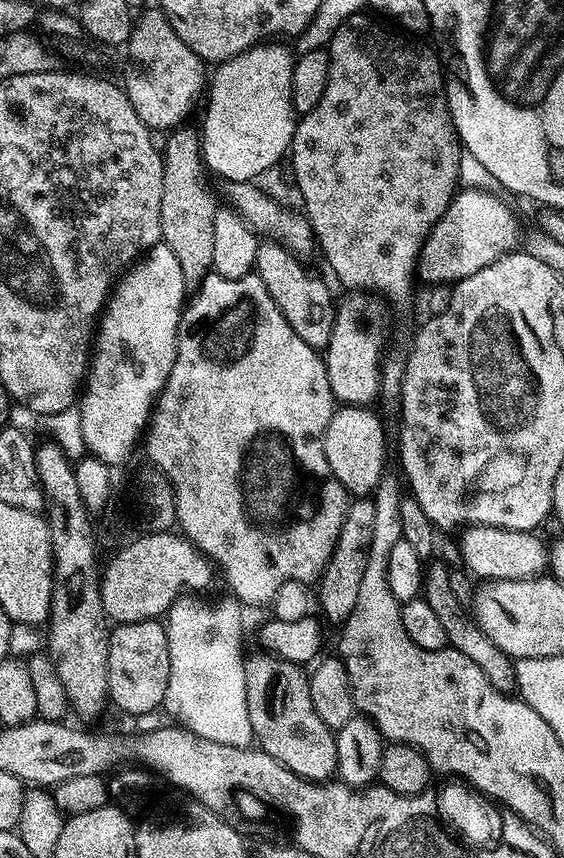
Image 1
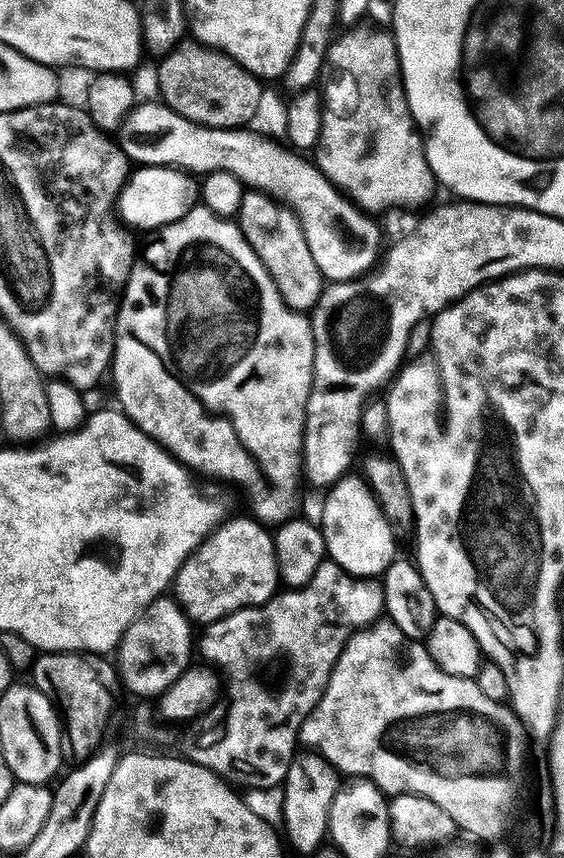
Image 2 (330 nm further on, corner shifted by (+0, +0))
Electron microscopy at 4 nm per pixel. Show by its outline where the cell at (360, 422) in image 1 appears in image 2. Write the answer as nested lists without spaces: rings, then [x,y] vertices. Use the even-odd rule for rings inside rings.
[[[345,474],[327,489],[324,509],[318,523],[326,542],[327,559],[333,560],[342,570],[359,578],[380,578],[397,559],[394,525],[378,506],[374,494],[359,475]]]

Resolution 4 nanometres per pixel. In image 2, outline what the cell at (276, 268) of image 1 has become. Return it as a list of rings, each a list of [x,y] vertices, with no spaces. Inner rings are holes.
[[[248,190],[242,198],[238,223],[240,233],[254,254],[258,254],[262,266],[266,266],[274,286],[278,286],[278,294],[282,294],[285,302],[295,312],[307,313],[315,308],[325,290],[326,281],[318,270],[318,262],[314,262],[314,257],[310,255],[306,234],[292,208],[263,190]]]

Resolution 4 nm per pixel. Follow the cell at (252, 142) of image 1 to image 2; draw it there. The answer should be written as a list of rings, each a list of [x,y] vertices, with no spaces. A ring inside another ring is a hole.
[[[140,166],[129,175],[123,188],[120,189],[114,208],[119,219],[129,229],[152,228],[151,230],[159,230],[165,228],[170,222],[185,216],[197,203],[197,200],[198,184],[189,173],[179,168]]]

